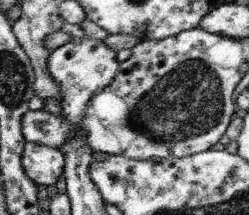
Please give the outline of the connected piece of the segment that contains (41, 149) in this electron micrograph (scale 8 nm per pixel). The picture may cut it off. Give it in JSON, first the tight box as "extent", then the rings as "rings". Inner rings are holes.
{"extent":[21,142,63,185],"rings":[[[26,142],[21,151],[21,169],[35,185],[53,185],[63,171],[63,155],[55,148]]]}

